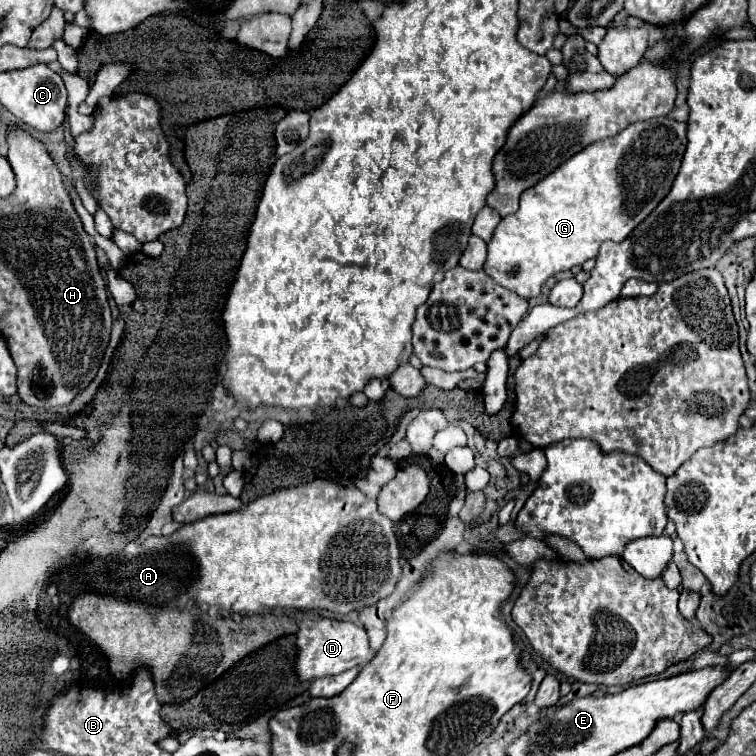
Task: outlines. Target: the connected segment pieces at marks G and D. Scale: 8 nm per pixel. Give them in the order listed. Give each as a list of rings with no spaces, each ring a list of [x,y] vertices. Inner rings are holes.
[[[664,116],[636,122],[616,138],[594,142],[586,150],[574,154],[574,158],[548,174],[548,178],[542,178],[536,186],[524,190],[518,212],[500,220],[492,240],[488,242],[484,272],[496,284],[512,290],[514,294],[520,294],[520,298],[536,298],[550,276],[570,270],[572,266],[580,266],[588,258],[596,258],[602,242],[624,240],[650,214],[670,192],[672,182],[678,176],[684,150],[686,124]]]
[[[330,618],[302,620],[300,630],[296,634],[296,648],[298,648],[296,676],[304,682],[312,682],[324,676],[334,676],[350,668],[362,668],[374,656],[368,644],[366,630],[362,626],[346,620],[330,620]]]

